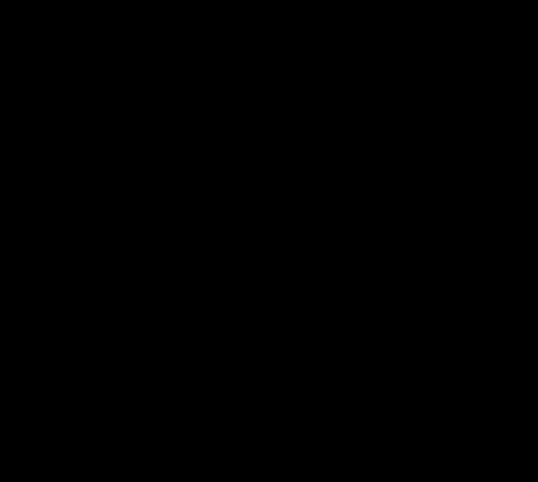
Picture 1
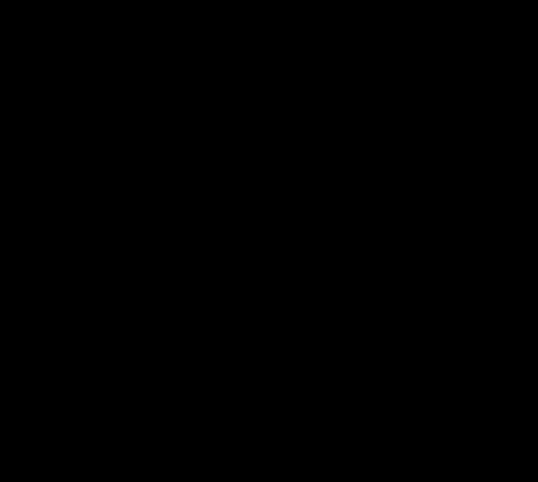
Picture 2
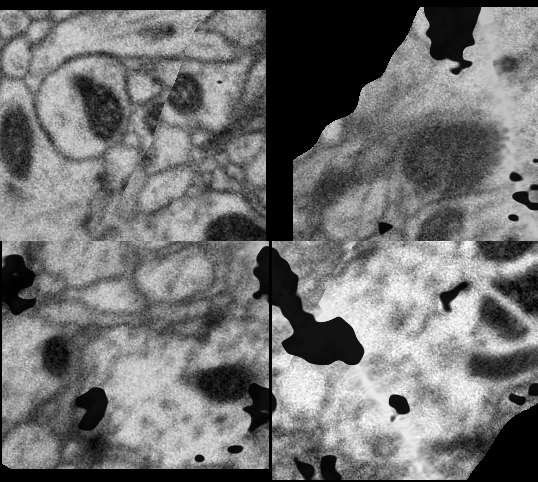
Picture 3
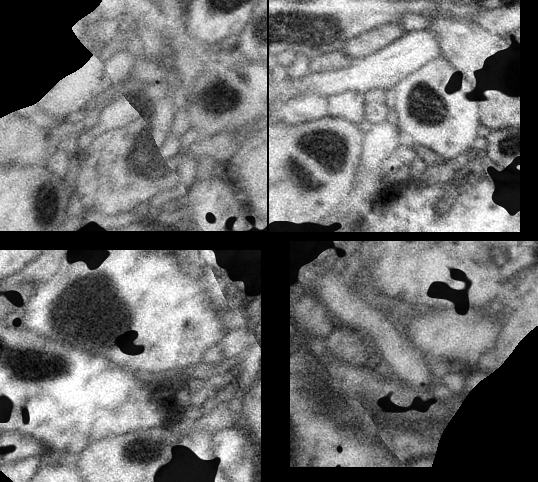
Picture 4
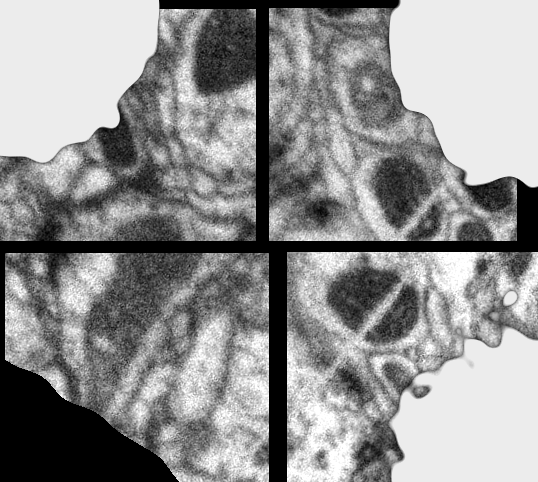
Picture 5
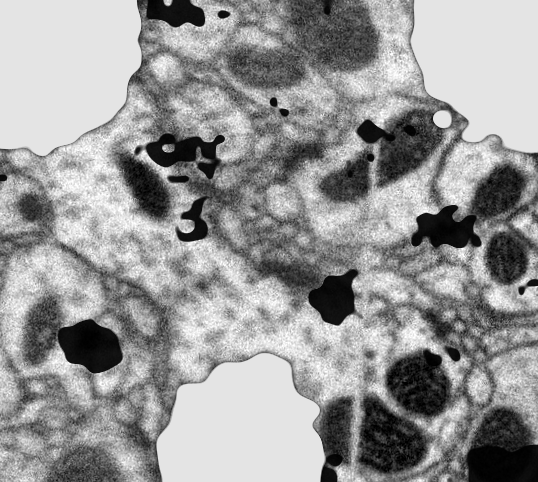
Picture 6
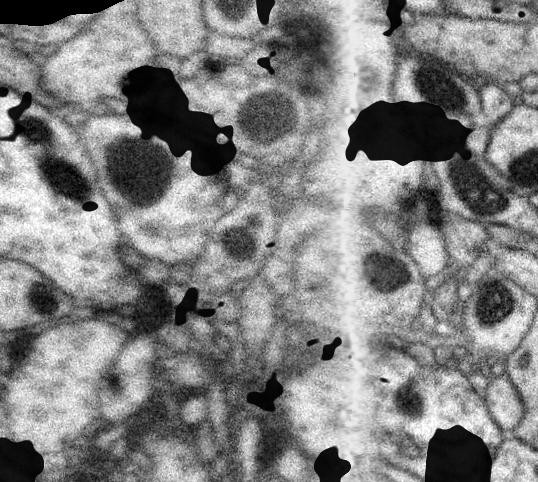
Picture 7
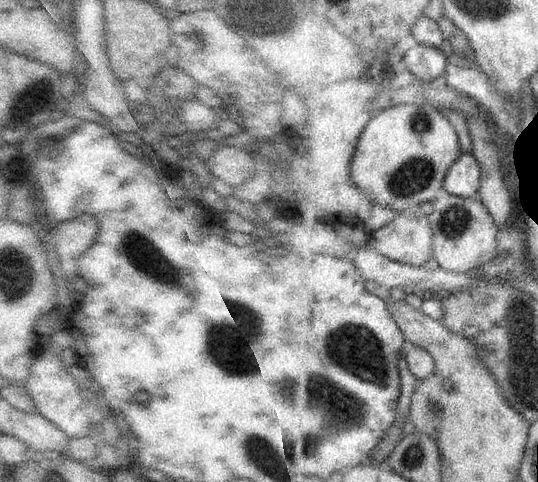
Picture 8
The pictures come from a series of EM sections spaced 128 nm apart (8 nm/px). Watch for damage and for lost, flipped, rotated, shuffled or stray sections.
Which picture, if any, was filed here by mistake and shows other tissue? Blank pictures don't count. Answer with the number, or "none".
none

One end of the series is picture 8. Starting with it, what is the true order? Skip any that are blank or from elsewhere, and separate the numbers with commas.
8, 3, 6, 7, 4, 5

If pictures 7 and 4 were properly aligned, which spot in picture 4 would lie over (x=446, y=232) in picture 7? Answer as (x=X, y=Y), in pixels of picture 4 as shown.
(x=341, y=78)

